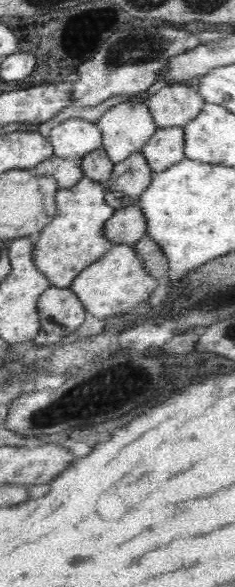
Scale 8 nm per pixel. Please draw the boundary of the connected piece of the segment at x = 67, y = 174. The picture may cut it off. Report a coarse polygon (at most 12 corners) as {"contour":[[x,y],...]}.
{"contour":[[54,155],[31,169],[71,189],[83,177],[81,155]]}

